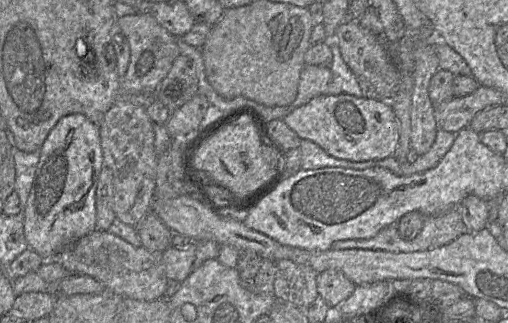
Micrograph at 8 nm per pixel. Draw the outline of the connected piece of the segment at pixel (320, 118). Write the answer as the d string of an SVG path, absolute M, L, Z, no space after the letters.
M348 94L317 96L282 119L301 139L310 140L337 159L353 162L381 160L395 155L400 122L390 103Z

